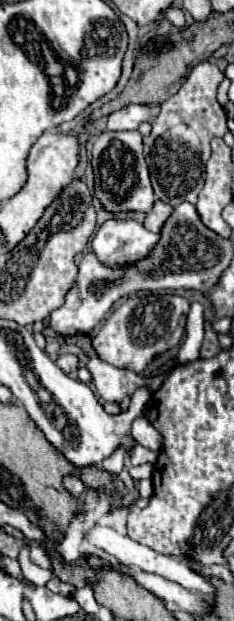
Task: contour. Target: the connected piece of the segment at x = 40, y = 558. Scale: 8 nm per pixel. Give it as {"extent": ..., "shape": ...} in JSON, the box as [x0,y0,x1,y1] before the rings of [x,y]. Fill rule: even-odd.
{"extent":[31,545,51,567],"shape":[[[31,545],[31,561],[35,563],[35,565],[39,565],[39,567],[51,567],[51,561],[49,561],[49,557],[45,555],[45,551],[41,549],[41,547],[37,547],[37,545]]]}

